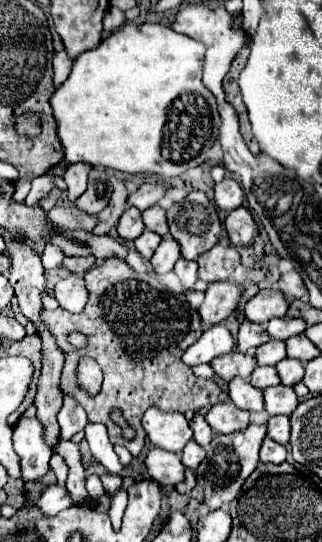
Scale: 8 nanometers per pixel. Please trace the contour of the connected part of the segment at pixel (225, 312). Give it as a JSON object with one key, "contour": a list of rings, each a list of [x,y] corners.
{"contour":[[[215,281],[205,293],[205,301],[199,307],[203,329],[225,321],[239,305],[243,287],[235,281]]]}

